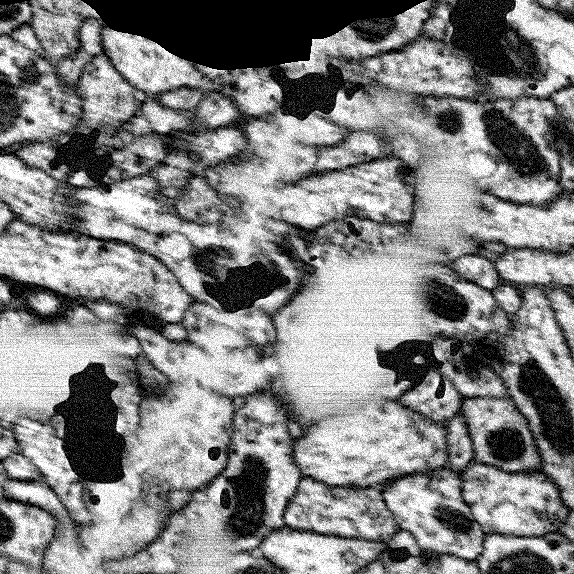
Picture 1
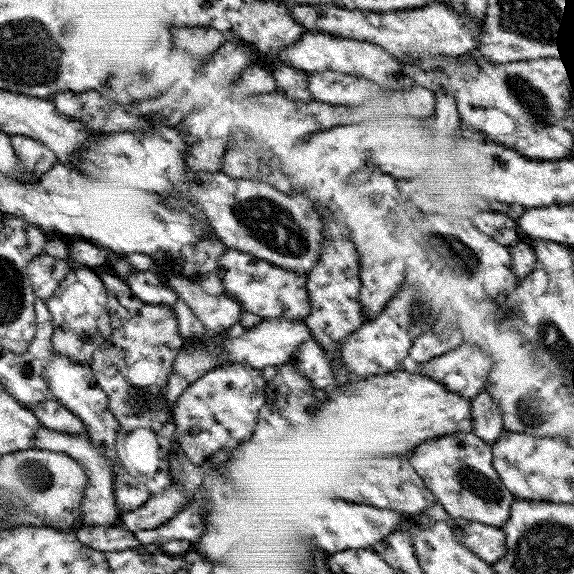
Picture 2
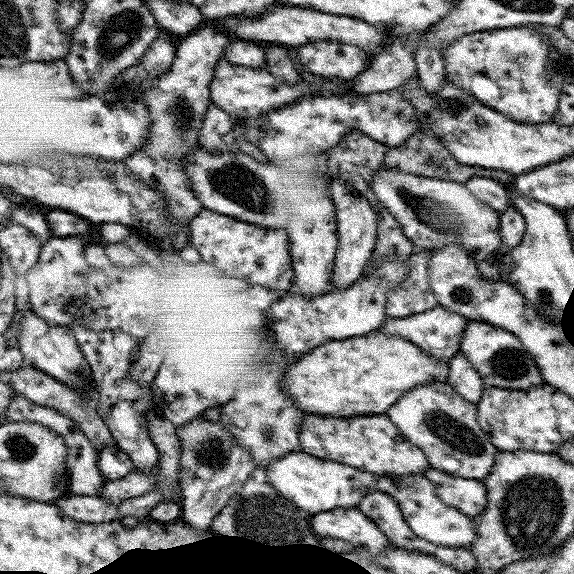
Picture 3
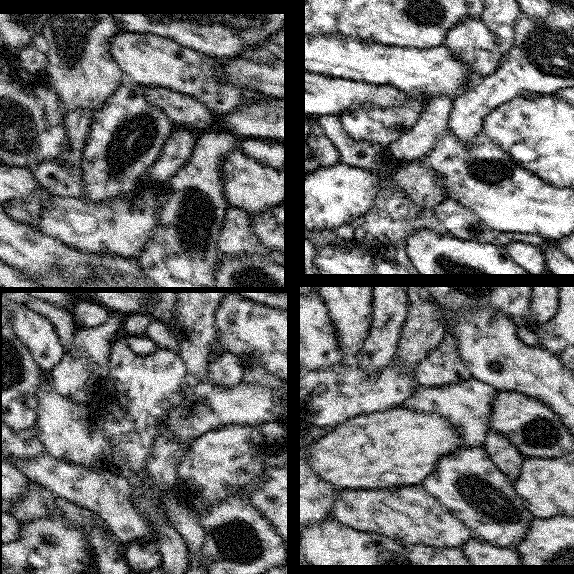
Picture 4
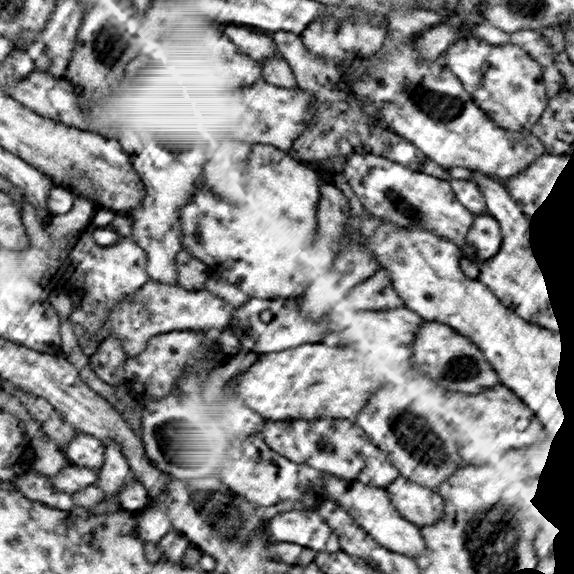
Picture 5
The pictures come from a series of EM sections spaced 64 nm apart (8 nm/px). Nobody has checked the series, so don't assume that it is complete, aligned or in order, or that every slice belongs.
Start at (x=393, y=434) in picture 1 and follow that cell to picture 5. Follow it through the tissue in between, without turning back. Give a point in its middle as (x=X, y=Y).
(x=317, y=382)

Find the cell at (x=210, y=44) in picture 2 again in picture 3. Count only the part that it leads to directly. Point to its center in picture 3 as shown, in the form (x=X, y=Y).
(x=182, y=18)

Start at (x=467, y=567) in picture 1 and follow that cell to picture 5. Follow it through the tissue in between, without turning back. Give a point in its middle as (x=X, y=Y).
(x=416, y=504)

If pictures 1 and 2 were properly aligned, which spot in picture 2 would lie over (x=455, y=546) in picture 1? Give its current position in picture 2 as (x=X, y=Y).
(x=485, y=515)

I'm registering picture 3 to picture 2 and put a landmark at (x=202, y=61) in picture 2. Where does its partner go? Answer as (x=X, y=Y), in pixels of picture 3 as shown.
(x=189, y=36)

